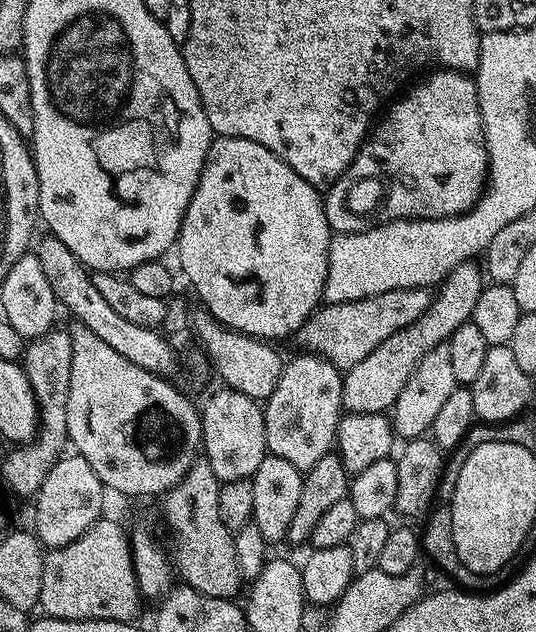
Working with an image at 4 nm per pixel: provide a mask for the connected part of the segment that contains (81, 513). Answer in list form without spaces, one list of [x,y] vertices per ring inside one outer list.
[[[76,452],[66,453],[58,458],[57,463],[47,472],[33,506],[32,533],[37,535],[42,547],[58,550],[83,536],[91,524],[95,524],[106,513],[105,485],[95,476],[95,471],[83,456]]]

